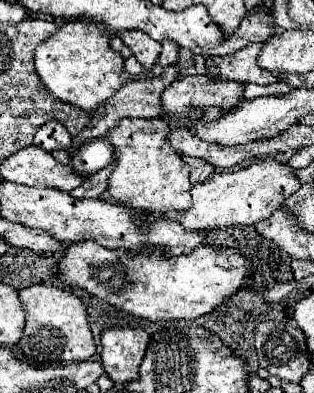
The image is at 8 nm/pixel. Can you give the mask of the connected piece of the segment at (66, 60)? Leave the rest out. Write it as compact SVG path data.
M85 18L69 20L59 30L43 40L35 50L35 68L47 90L61 102L79 106L85 112L95 112L121 86L125 58L111 50L109 32Z

